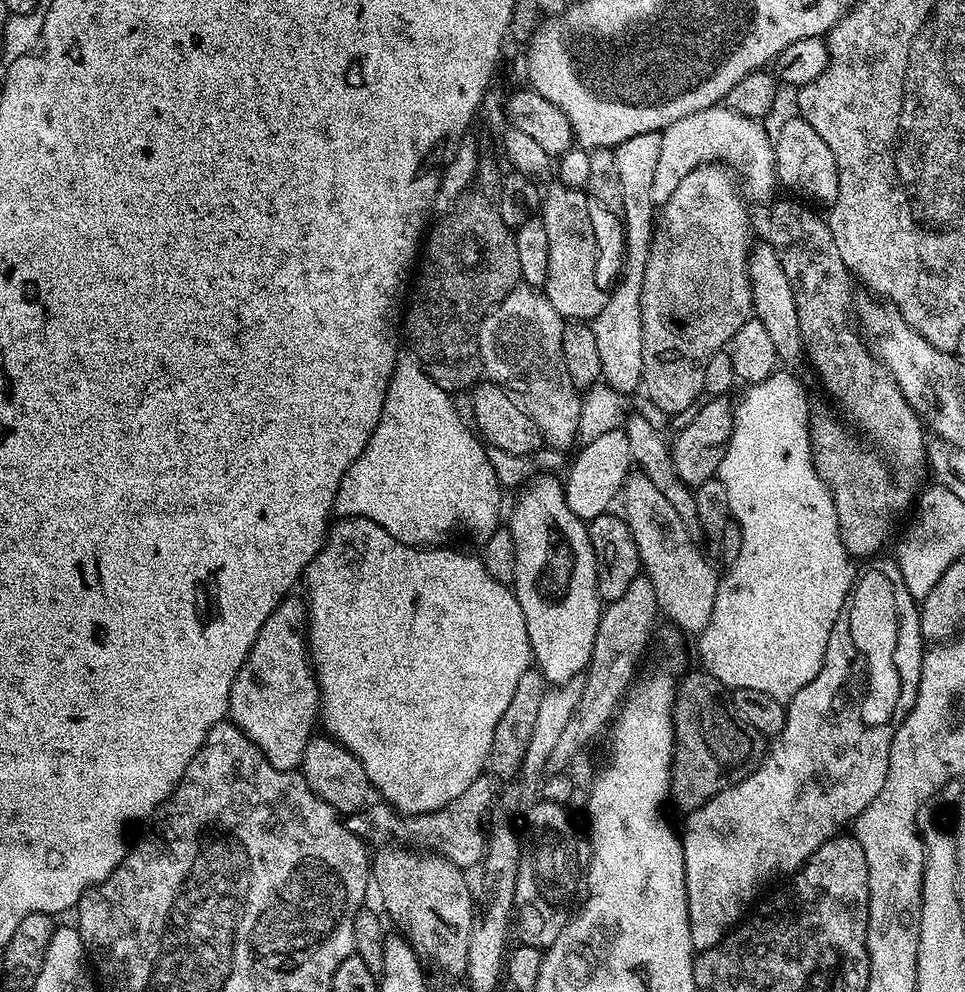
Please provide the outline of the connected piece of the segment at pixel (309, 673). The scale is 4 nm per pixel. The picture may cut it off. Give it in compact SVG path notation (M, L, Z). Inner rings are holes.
M289 594L276 607L274 614L262 622L262 630L258 630L258 638L254 638L254 646L232 683L228 716L231 723L240 728L246 738L254 742L254 746L262 750L270 766L295 772L306 754L306 746L314 735L312 727L315 724L317 727L321 712L320 684L316 681L316 673L308 654L308 605L301 597L299 600L296 594Z

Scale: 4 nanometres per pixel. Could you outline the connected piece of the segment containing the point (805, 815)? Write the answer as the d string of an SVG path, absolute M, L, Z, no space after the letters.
M873 559L869 563L873 564L861 576L859 573L855 577L852 591L849 592L848 599L844 601L844 608L834 622L834 630L830 630L830 642L826 642L824 665L820 667L815 678L806 682L806 686L802 686L802 690L798 690L798 694L794 694L792 699L787 701L786 722L779 736L771 741L770 751L760 761L760 767L755 768L744 780L731 784L726 790L707 800L698 810L687 813L685 820L688 821L684 824L685 832L682 832L684 865L686 866L686 902L690 918L690 942L697 953L714 947L721 938L737 927L738 921L749 911L748 903L763 890L764 884L770 883L775 876L788 878L793 872L799 872L804 863L814 854L814 850L818 850L818 846L822 846L830 838L841 835L847 829L844 827L847 824L849 827L858 818L858 814L862 814L862 810L866 810L866 806L870 806L870 802L874 802L874 798L882 794L882 786L886 786L886 774L890 766L890 746L896 728L906 718L906 714L916 701L926 640L920 635L918 601L912 597L910 590L906 590L906 582L902 582L902 570L895 559L880 559Z

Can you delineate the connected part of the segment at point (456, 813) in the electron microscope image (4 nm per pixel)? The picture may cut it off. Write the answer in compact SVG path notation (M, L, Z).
M481 774L474 782L470 782L470 786L466 786L466 794L458 794L458 798L454 798L454 802L450 802L446 807L417 816L397 814L392 805L387 802L369 803L360 811L351 813L347 817L348 829L359 840L369 845L388 846L393 842L399 842L416 850L436 852L457 864L459 868L475 869L484 856L486 813L493 807L492 784L487 777Z

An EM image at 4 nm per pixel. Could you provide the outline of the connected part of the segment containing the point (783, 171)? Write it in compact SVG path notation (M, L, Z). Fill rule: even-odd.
M792 114L775 135L776 176L781 187L788 188L799 199L820 202L824 206L831 205L840 192L837 163L830 146L819 137L818 132L798 114Z

